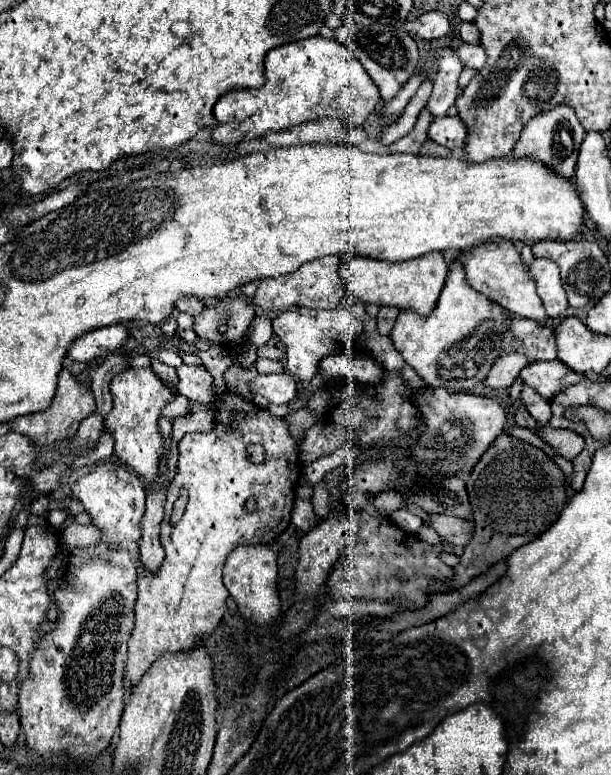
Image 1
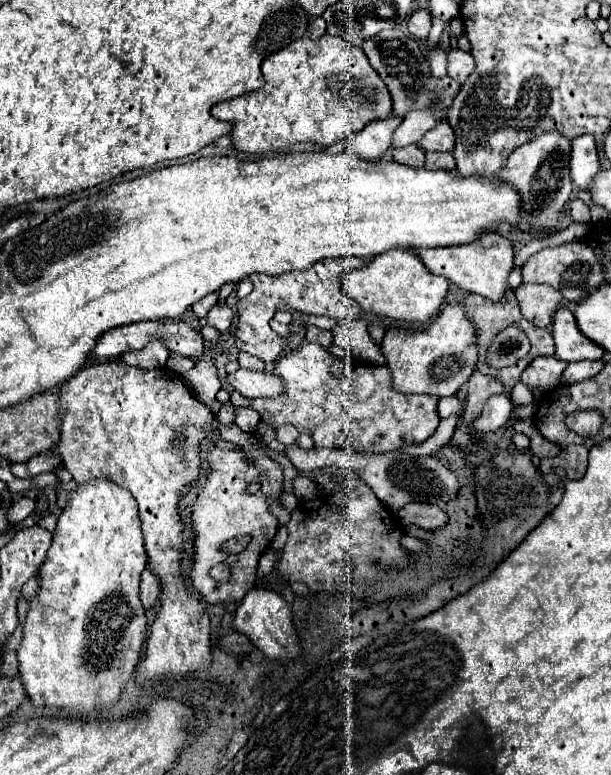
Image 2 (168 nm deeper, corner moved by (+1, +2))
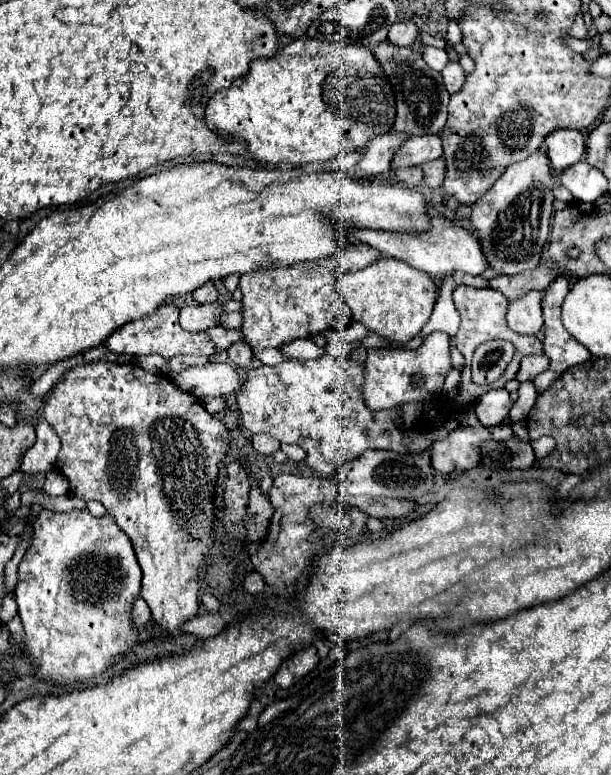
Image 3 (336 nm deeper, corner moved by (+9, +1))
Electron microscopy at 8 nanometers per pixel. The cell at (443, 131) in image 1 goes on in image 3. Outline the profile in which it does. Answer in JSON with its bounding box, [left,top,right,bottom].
[392,135,442,169]

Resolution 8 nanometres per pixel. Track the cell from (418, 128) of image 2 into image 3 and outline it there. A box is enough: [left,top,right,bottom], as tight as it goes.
[356,129,408,177]

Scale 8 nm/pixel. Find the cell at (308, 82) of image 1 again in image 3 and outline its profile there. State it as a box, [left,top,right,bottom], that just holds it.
[206,35,396,171]

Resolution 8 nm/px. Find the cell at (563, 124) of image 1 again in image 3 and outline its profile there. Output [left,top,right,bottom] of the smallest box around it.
[472,149,556,275]

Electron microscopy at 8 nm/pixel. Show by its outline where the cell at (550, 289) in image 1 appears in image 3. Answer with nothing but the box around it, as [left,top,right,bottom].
[506,291,544,335]

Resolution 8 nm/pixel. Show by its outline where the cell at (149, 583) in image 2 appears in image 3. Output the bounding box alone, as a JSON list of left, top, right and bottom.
[132,597,150,629]

